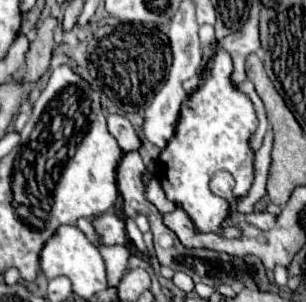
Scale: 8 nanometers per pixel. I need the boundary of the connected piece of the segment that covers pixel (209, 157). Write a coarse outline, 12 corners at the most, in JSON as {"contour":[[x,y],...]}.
{"contour":[[217,49],[157,161],[165,195],[199,231],[221,233],[209,181],[253,183],[257,117]]}

